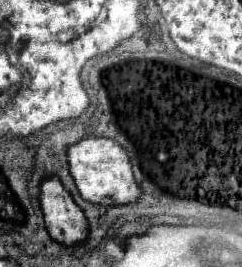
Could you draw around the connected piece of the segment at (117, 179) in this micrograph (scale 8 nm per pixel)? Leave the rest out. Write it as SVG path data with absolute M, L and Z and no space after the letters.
M88 136L68 146L66 156L68 156L70 174L84 200L94 204L126 204L134 202L140 196L140 186L134 180L128 154L114 140L104 136Z

